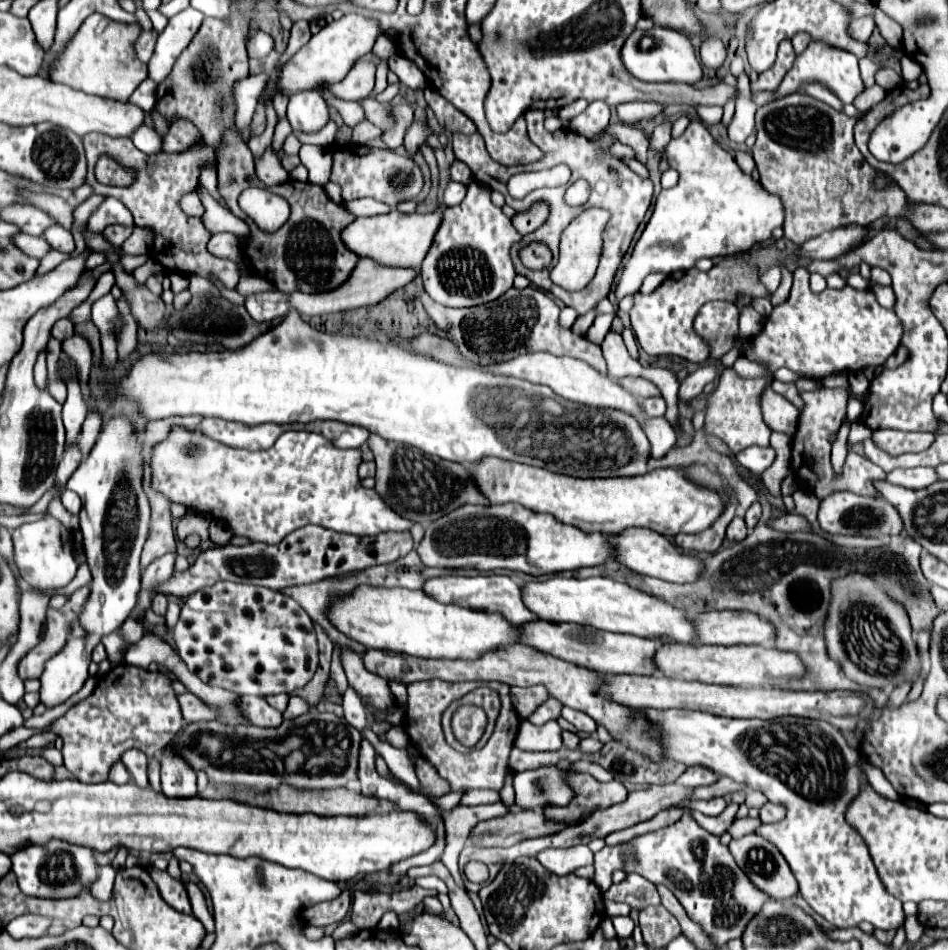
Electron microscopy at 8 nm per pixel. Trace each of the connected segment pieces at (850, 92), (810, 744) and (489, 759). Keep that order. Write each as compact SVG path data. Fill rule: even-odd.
M813 41L809 43L809 47L797 57L795 65L789 69L789 73L785 75L785 79L781 81L781 85L775 91L755 91L751 93L751 99L757 107L771 103L775 99L781 99L785 95L797 93L801 91L803 85L807 83L823 83L829 91L833 91L833 95L837 95L843 103L853 103L853 99L863 91L863 83L859 77L859 65L857 65L857 57L839 49L839 47L831 47L829 43L823 41Z
M641 709L647 713L647 719L661 729L663 747L667 747L667 759L681 761L685 765L703 765L715 771L721 777L731 777L733 781L747 783L753 789L761 789L769 801L785 803L787 817L777 823L763 823L755 829L757 835L769 839L781 855L787 859L797 883L801 897L833 927L857 927L861 921L869 921L876 929L897 929L905 915L901 909L901 901L893 895L887 895L883 883L879 881L869 849L863 837L845 821L845 811L849 801L859 793L861 781L865 781L865 773L861 767L861 755L853 751L841 731L821 719L803 719L793 715L783 715L779 719L763 721L763 719L729 719L703 711L687 711L687 709Z
M439 679L419 681L419 683L407 685L409 701L407 701L407 715L405 715L403 725L405 725L407 733L411 733L409 737L411 737L411 743L417 747L417 751L435 765L439 775L451 783L453 791L457 791L457 789L463 789L463 791L467 791L467 789L495 789L495 791L501 791L501 787L505 783L505 777L507 777L507 757L509 757L509 751L513 747L517 729L519 729L519 715L511 705L509 687L505 683L499 683L499 681L497 683L487 683L487 687L491 687L499 693L501 711L499 711L493 735L487 741L487 745L483 747L483 751L471 751L467 755L457 753L455 749L451 749L447 745L447 741L443 737L443 731L441 731L443 709L447 709L453 701L461 699L463 695L467 695L469 691L473 691L481 685L483 685L483 681L447 683L447 681L439 681ZM507 723L509 723L509 729L507 729Z

